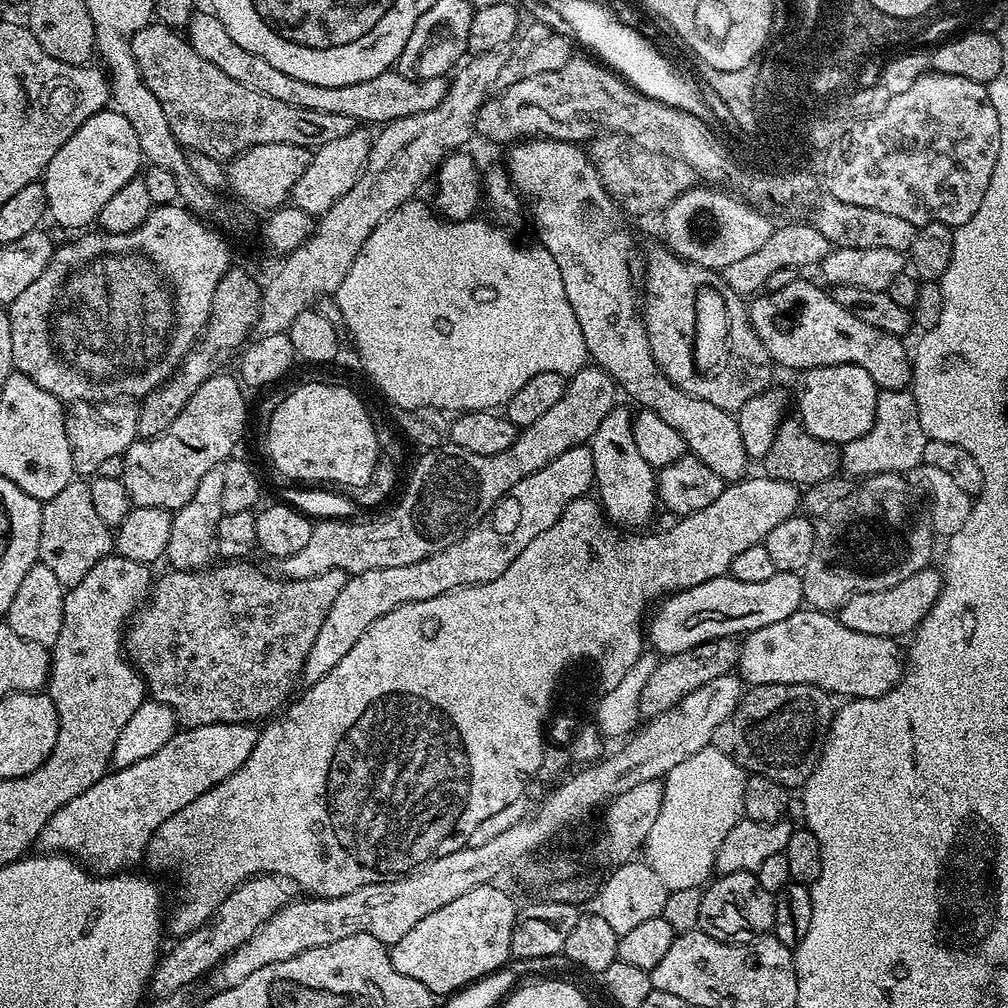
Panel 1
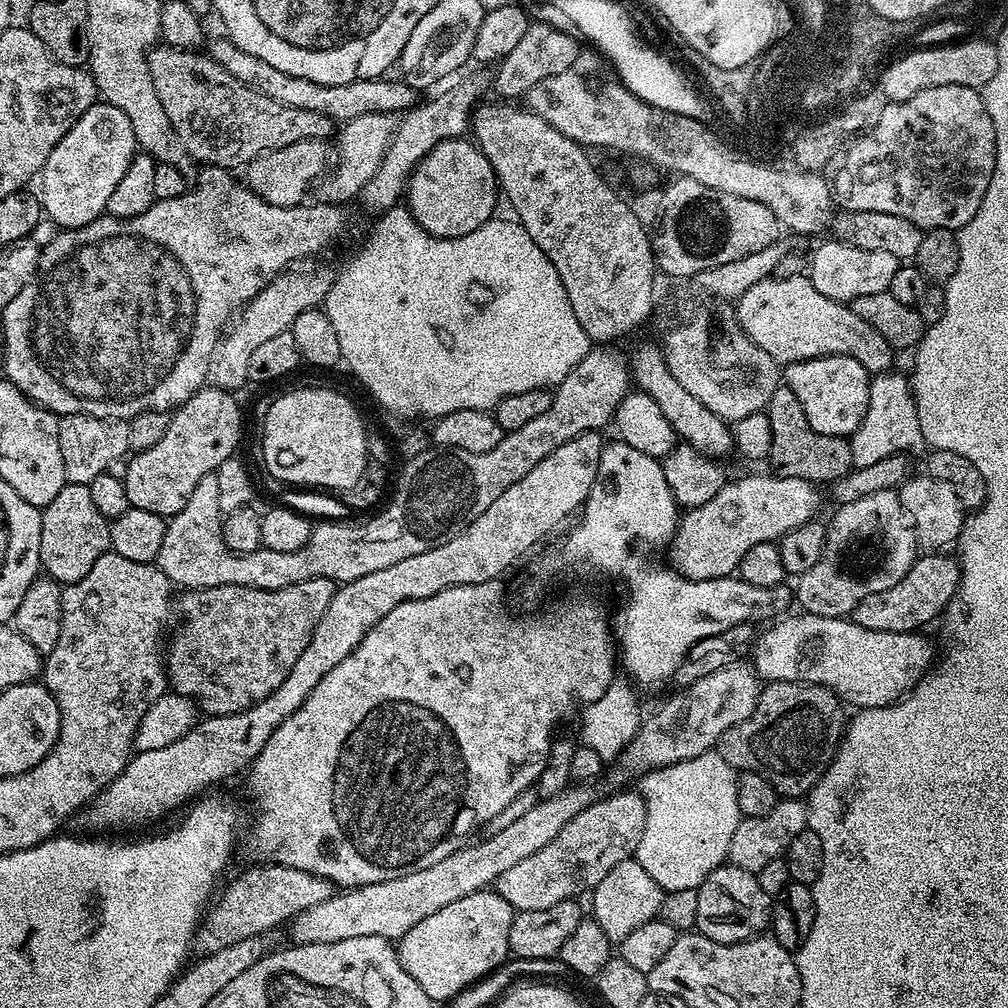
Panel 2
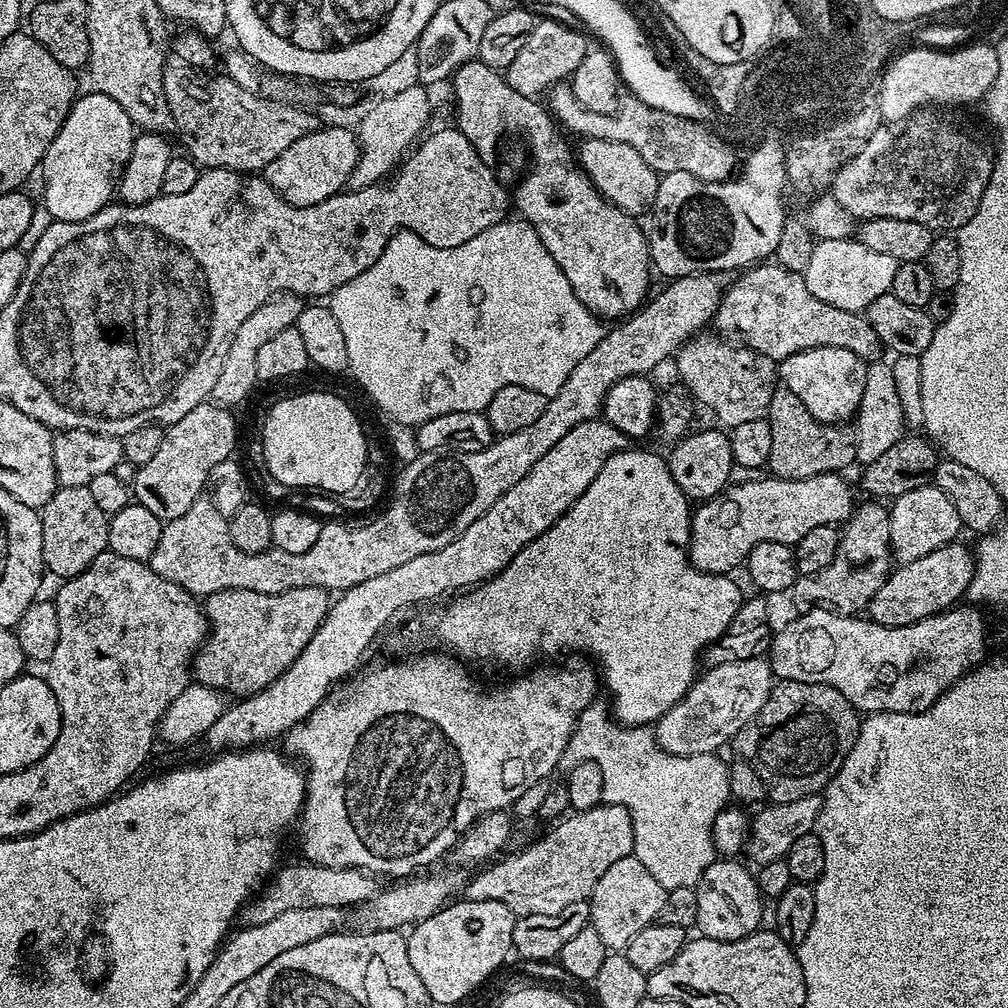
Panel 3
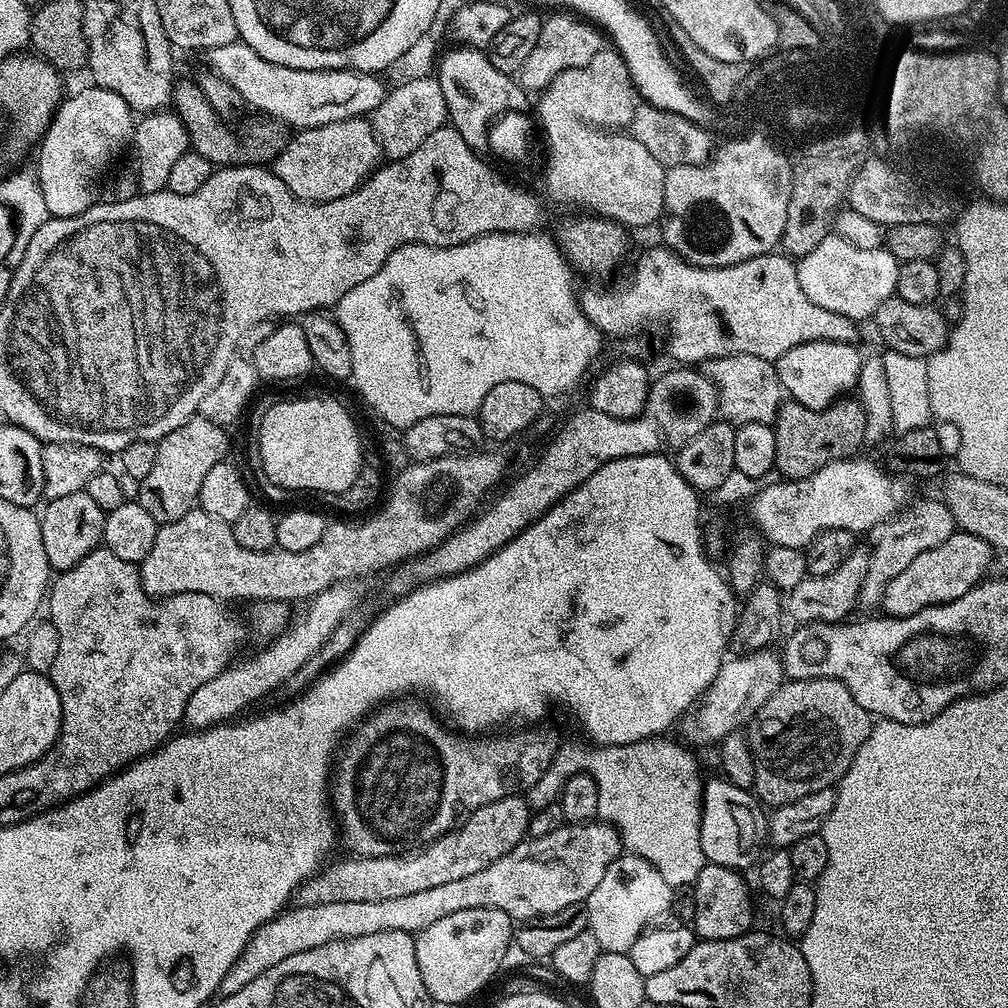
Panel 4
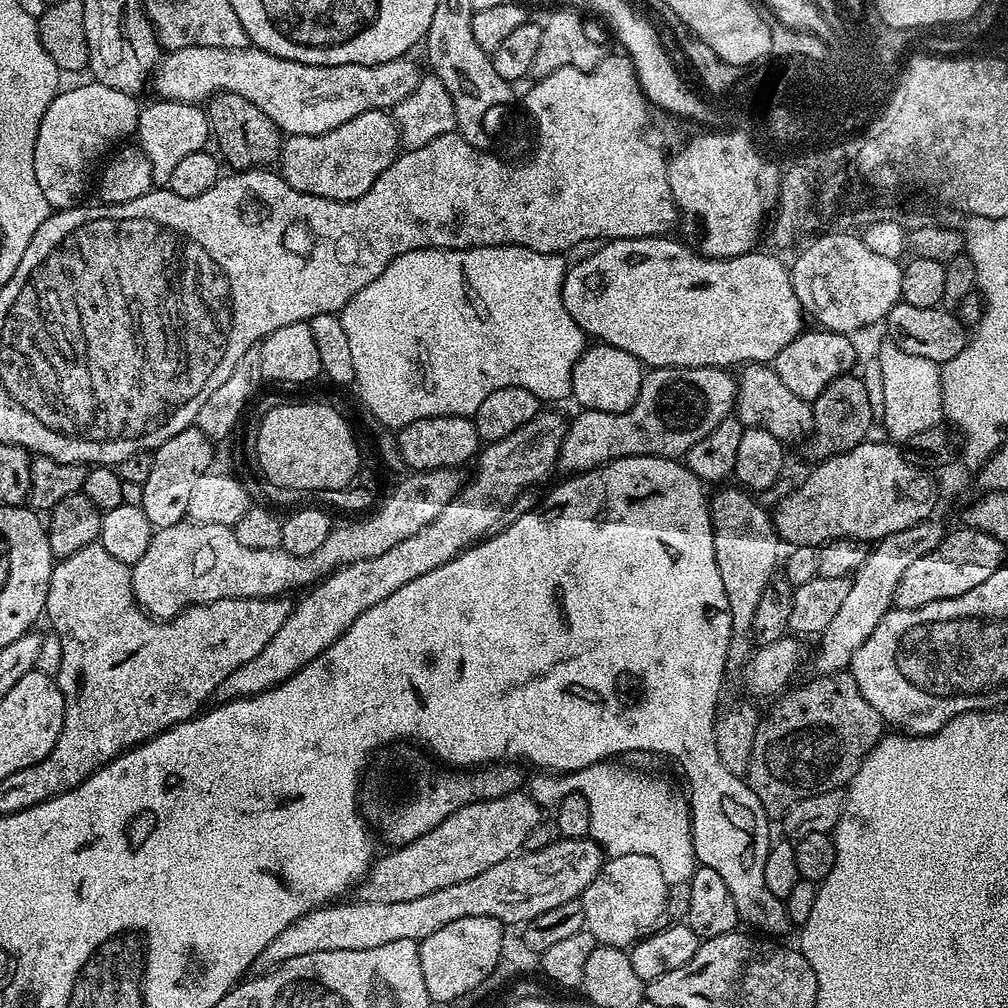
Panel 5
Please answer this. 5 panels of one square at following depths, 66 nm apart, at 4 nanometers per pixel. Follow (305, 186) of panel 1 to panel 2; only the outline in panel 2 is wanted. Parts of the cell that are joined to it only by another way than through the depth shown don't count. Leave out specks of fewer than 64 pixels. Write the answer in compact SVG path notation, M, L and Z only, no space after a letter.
M389 113L382 114L362 114L359 118L347 121L340 132L340 141L336 148L340 151L340 157L335 157L334 172L336 176L329 175L321 179L315 185L314 196L321 204L347 205L347 200L355 201L360 195L360 191L374 178L374 174L382 166L382 158L388 149L388 141L392 138L394 124Z

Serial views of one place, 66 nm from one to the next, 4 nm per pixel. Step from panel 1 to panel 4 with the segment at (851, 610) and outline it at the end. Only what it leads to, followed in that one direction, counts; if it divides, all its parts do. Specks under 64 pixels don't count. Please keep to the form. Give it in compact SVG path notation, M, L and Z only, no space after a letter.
M959 530L952 532L946 542L934 546L934 550L926 550L926 554L918 554L902 574L890 578L879 607L885 616L910 618L910 614L918 614L918 610L954 602L954 598L962 598L962 594L985 579L984 571L991 566L992 556L993 548L982 542L982 538L974 538L974 534Z

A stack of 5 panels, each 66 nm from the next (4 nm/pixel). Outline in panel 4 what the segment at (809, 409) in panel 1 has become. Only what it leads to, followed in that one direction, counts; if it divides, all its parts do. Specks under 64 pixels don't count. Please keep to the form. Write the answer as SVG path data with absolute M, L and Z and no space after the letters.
M802 342L802 346L786 350L786 354L782 354L774 362L780 385L795 403L810 410L828 408L856 388L862 361L862 353L858 349L856 344L846 342Z

